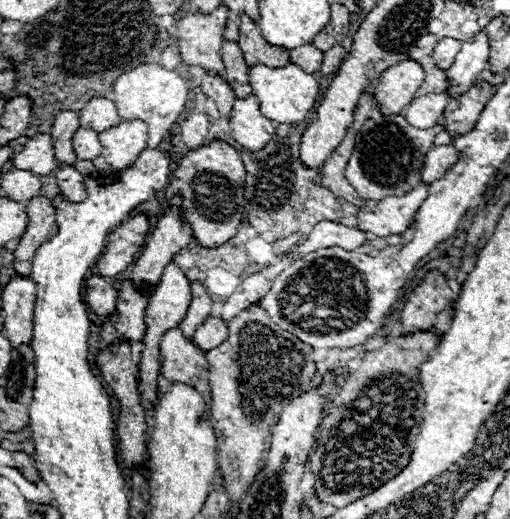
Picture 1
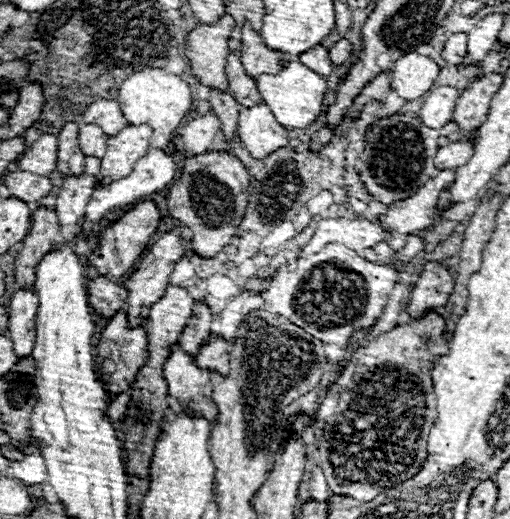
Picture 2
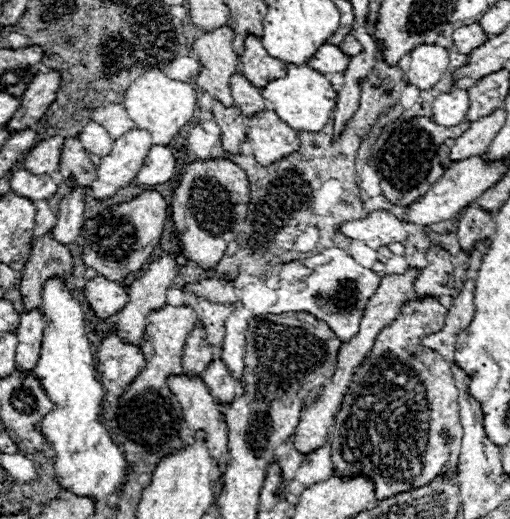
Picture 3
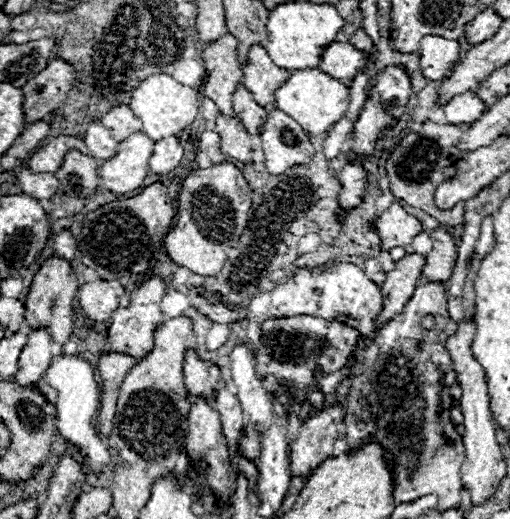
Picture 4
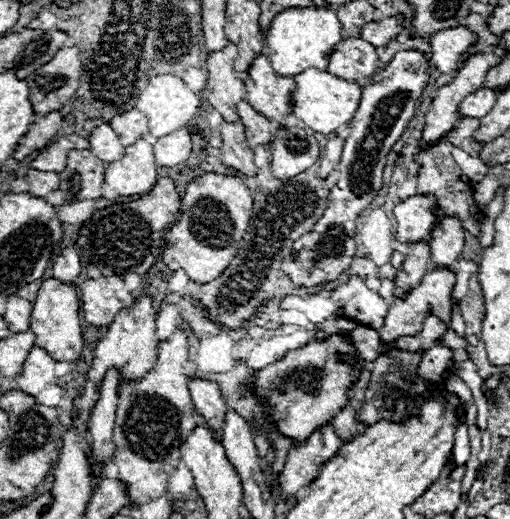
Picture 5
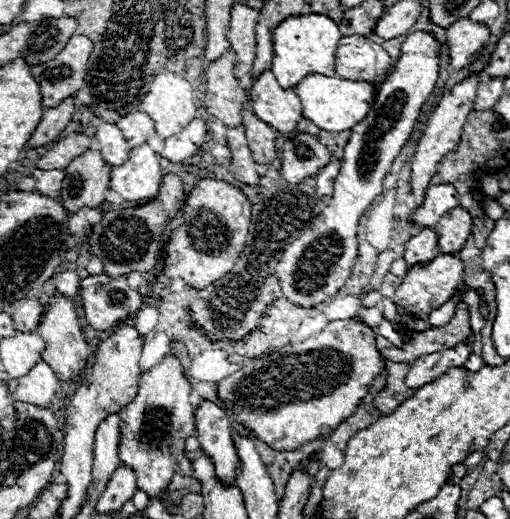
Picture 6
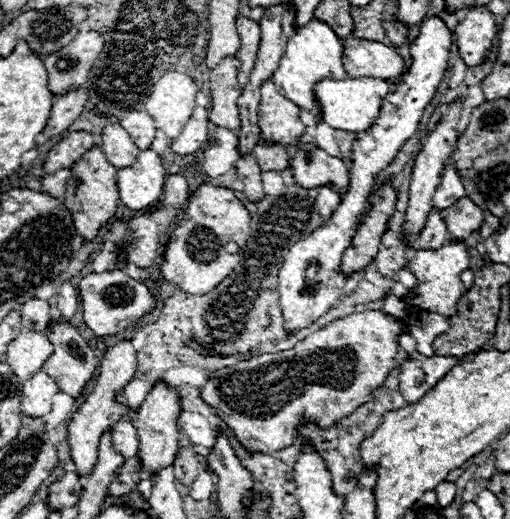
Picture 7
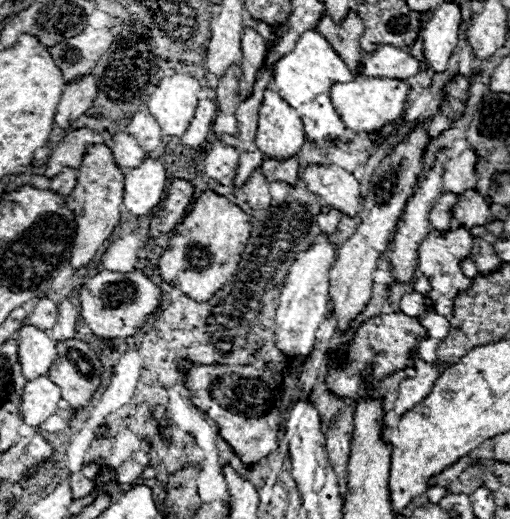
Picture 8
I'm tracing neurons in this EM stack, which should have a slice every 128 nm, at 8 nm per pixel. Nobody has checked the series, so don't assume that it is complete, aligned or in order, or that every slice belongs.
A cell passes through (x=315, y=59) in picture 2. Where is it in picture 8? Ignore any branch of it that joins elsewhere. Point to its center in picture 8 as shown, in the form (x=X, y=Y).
(x=387, y=62)

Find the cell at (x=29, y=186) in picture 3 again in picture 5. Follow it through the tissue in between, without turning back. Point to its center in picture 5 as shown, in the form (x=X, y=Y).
(x=41, y=183)

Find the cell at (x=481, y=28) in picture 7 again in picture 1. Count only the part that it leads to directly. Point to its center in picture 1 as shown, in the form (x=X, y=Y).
(x=393, y=91)

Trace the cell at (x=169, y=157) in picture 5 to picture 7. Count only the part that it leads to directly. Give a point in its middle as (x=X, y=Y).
(x=196, y=133)

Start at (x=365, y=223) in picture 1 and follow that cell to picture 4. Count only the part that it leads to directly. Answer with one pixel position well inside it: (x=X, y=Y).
(x=477, y=170)

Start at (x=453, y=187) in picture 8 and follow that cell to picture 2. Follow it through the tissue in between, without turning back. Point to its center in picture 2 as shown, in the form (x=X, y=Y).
(x=355, y=234)

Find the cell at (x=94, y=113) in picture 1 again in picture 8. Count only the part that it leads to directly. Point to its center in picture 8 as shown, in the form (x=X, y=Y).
(x=149, y=133)

